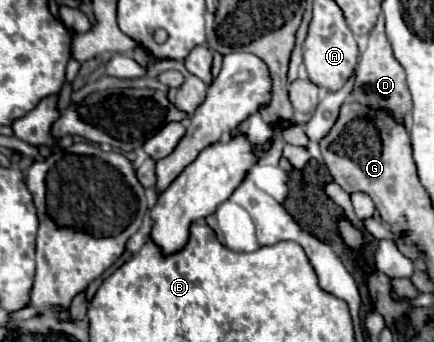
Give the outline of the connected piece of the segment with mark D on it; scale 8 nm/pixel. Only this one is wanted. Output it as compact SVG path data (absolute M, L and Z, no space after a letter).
M380 16L374 30L368 36L368 46L360 56L360 62L356 66L356 80L354 80L354 98L356 102L370 106L370 108L382 108L388 110L396 118L404 118L406 112L412 106L410 92L406 86L406 74L400 62L394 58L390 42L384 32L384 18Z

